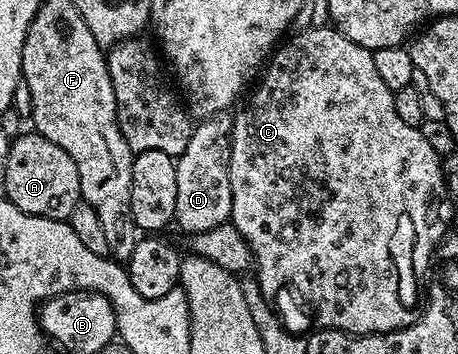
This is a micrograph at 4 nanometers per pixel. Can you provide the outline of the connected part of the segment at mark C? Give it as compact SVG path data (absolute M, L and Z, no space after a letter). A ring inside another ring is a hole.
M329 28L306 29L296 34L291 41L283 40L270 54L258 90L239 111L238 117L236 113L233 118L230 131L230 221L236 231L244 235L252 251L256 273L258 269L256 280L266 295L274 295L278 289L291 285L306 301L308 299L314 303L312 317L321 328L339 329L355 335L390 333L393 329L406 328L406 312L413 307L414 292L420 285L420 279L410 266L410 245L414 245L414 233L422 233L422 213L432 213L430 192L434 184L440 181L440 154L432 151L432 146L428 144L428 139L424 139L419 126L404 123L404 119L396 115L394 92L384 87L372 63L371 50L352 43L352 39L338 32L337 28Z

